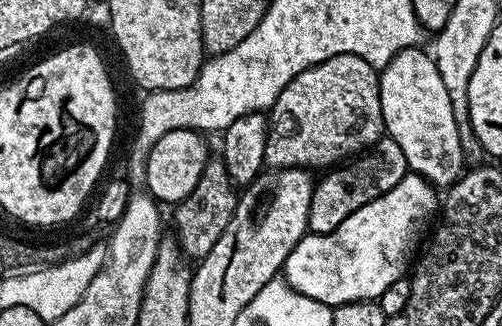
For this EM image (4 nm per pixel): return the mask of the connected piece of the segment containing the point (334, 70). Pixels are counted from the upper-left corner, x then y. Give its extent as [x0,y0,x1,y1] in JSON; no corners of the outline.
[266,54,385,170]

